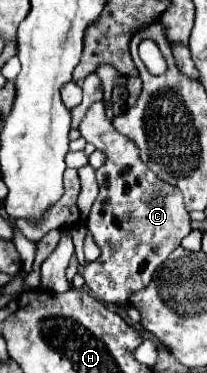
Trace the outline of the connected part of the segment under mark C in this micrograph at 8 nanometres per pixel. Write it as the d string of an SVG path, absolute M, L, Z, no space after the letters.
M103 102L91 104L79 124L81 136L107 154L105 166L97 170L99 196L89 214L89 230L103 250L99 260L85 264L83 278L89 290L109 304L127 302L129 294L143 290L153 272L191 232L191 218L185 210L179 188L157 180L139 158L137 146L119 134L105 114Z

